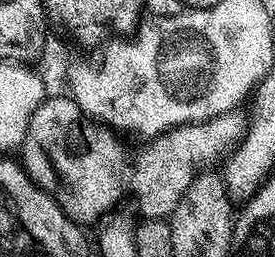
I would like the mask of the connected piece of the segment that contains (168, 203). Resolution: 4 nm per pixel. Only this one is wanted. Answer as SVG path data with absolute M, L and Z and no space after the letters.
M62 94L62 96L54 96L51 95L49 98L43 100L42 104L36 110L34 114L31 116L30 125L27 128L26 137L23 138L22 145L20 147L20 155L21 163L24 165L27 172L30 173L31 176L34 177L37 183L41 184L43 188L46 189L47 192L53 195L53 198L60 207L66 211L66 215L71 216L74 221L80 226L87 226L86 224L91 224L91 226L97 225L99 221L103 219L107 214L113 213L115 211L114 208L118 203L121 202L122 199L126 196L126 191L131 188L134 191L134 196L138 199L138 208L143 213L141 214L146 218L166 218L169 217L170 213L174 211L174 207L178 205L180 202L180 198L184 198L184 194L188 190L188 186L192 186L192 182L194 181L195 176L199 175L200 170L210 170L210 168L215 164L215 166L221 165L223 161L225 161L226 157L230 155L231 152L234 151L235 148L238 147L238 144L244 137L246 137L246 131L248 130L248 126L250 125L250 118L247 113L243 111L241 107L236 107L232 109L230 112L225 112L224 114L220 114L219 116L213 116L211 120L204 120L200 124L180 124L177 128L169 128L167 132L161 132L158 136L153 137L149 142L143 143L146 144L142 149L138 152L138 157L134 160L134 165L130 165L130 156L128 153L122 149L122 144L117 135L111 129L97 123L91 123L90 128L90 137L86 140L86 128L82 123L84 123L84 117L82 115L82 111L80 110L80 106L74 100L70 99L69 95Z

